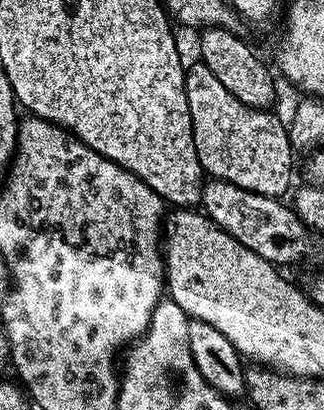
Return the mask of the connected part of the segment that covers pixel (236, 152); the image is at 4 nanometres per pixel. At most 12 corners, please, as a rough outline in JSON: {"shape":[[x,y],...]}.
{"shape":[[203,64],[185,71],[210,178],[262,195],[291,183],[288,124]]}

